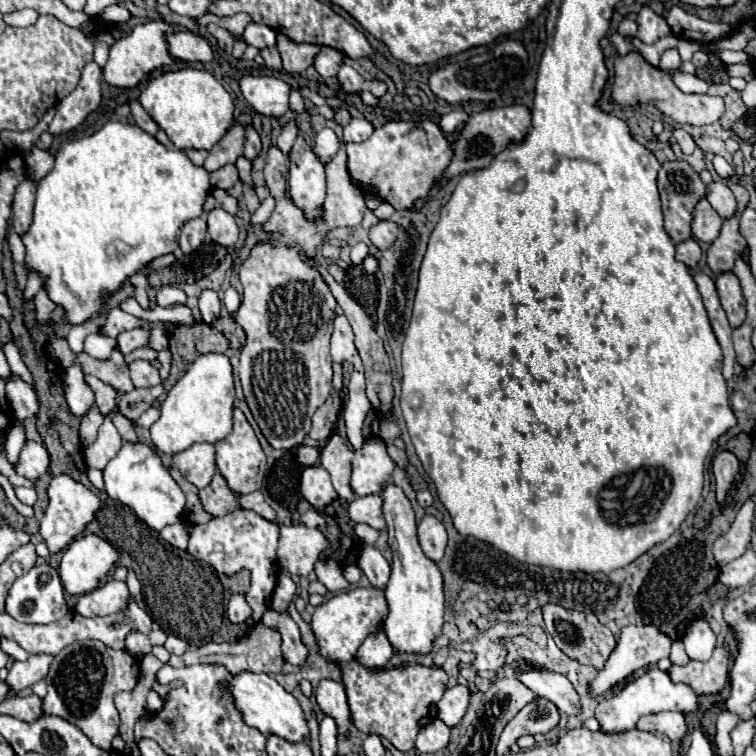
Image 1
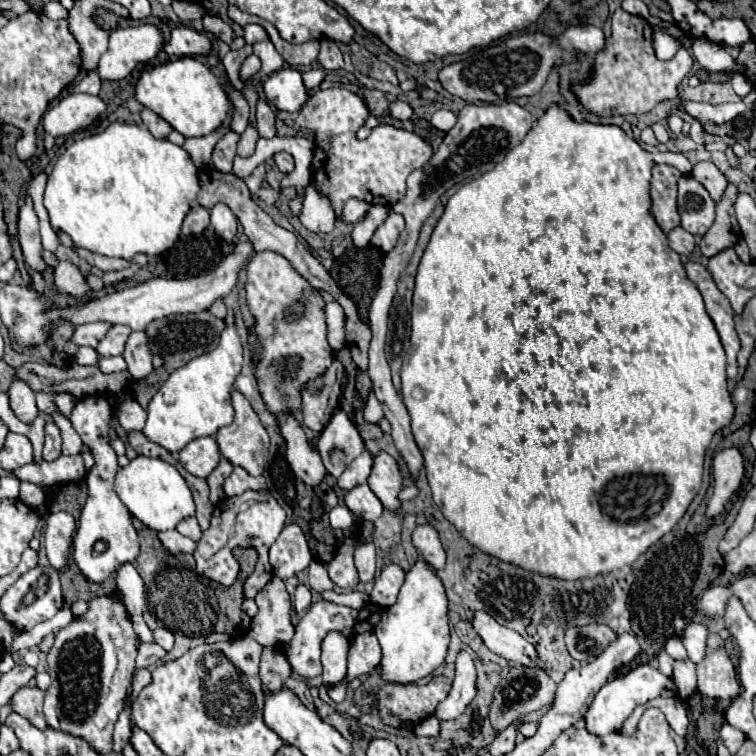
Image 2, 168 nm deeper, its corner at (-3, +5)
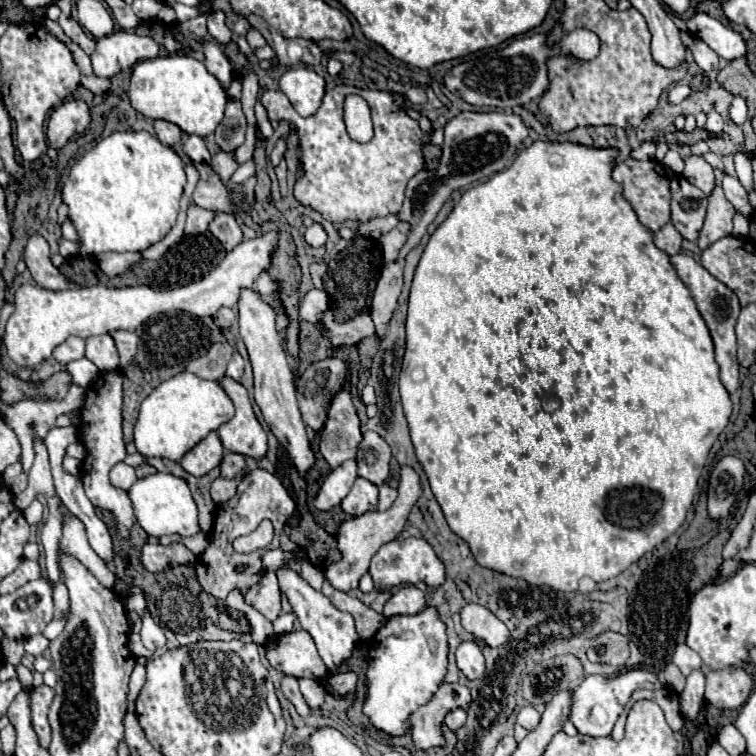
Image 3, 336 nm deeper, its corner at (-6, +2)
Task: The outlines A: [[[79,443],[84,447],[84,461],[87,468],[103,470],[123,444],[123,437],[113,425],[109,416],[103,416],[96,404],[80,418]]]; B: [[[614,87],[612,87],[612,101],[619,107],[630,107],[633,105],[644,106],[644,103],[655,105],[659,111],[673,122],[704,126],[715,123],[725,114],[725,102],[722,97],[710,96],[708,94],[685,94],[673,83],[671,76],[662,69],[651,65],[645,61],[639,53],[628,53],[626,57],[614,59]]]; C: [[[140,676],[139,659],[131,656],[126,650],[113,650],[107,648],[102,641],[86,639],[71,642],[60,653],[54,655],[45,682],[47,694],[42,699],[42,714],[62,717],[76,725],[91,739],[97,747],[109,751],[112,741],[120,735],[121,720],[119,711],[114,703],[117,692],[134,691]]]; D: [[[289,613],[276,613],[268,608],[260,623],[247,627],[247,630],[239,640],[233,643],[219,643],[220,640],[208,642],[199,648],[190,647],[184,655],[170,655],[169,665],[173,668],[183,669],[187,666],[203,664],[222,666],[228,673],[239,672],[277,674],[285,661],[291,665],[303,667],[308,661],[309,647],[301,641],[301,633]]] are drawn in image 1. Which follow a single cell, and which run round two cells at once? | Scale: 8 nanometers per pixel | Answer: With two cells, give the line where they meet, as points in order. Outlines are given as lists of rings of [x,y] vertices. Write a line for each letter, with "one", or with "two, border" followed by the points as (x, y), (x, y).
A: two, border (104, 416), (102, 423), (97, 429), (95, 439), (84, 448)
B: one
C: one
D: two, border (259, 623), (274, 627), (280, 633), (282, 653), (285, 660)

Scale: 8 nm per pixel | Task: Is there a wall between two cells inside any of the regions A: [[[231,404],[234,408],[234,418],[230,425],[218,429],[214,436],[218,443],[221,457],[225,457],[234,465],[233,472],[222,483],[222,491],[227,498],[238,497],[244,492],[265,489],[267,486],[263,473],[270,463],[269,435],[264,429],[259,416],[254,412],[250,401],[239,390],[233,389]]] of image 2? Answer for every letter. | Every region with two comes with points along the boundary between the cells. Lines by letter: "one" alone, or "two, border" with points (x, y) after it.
A: two, border (235, 467), (237, 465), (243, 467), (252, 475), (262, 475)

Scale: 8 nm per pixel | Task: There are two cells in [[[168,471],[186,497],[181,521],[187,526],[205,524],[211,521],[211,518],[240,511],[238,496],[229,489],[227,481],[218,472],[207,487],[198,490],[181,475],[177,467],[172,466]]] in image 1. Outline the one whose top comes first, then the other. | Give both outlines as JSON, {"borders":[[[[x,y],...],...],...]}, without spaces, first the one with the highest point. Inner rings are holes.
{"borders":[[[[172,466],[168,471],[171,474],[171,477],[173,477],[177,482],[177,485],[182,489],[183,494],[186,497],[186,505],[181,521],[187,526],[205,524],[211,521],[212,516],[203,510],[199,500],[197,487],[192,485],[190,481],[187,481],[187,479],[181,475],[177,467]]],[[[218,472],[207,487],[198,490],[198,496],[203,510],[212,518],[223,517],[241,509],[238,496],[229,489],[227,481]]]]}

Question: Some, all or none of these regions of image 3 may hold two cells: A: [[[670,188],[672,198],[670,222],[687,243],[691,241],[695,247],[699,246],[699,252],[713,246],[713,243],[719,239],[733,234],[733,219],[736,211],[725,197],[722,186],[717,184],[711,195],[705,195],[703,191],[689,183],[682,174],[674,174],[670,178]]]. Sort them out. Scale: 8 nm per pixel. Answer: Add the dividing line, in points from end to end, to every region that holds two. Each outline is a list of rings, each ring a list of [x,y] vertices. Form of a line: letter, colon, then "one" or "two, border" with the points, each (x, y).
A: two, border (708, 195), (704, 222), (697, 240), (693, 243)

